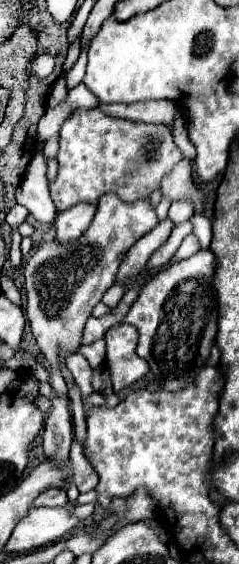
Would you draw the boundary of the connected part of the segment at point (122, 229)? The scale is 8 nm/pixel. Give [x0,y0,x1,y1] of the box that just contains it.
[23,194,159,462]

